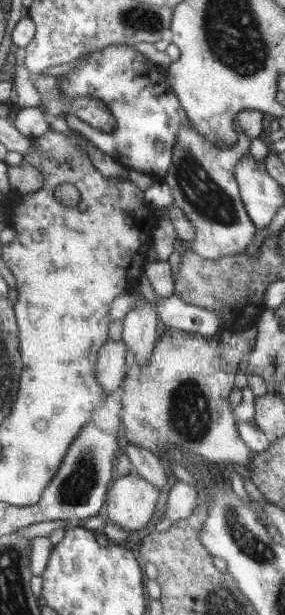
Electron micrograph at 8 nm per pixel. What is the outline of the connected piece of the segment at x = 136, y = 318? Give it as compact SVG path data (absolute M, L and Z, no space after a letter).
M141 300L123 319L123 339L137 365L146 365L153 354L156 341L157 311Z

